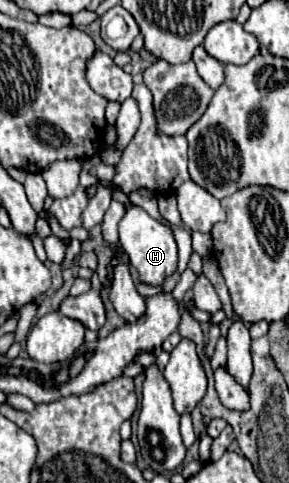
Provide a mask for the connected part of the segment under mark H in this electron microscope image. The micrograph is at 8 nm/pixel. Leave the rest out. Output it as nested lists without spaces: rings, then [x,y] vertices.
[[[132,206],[126,210],[124,218],[120,220],[120,244],[130,260],[130,266],[138,274],[138,280],[150,286],[160,286],[168,276],[176,272],[176,242],[168,226],[154,220],[148,212],[144,212],[138,206]]]

